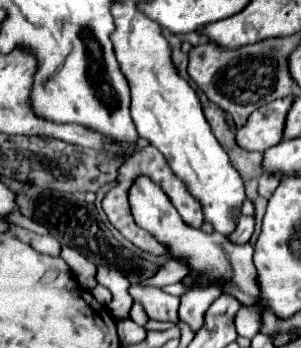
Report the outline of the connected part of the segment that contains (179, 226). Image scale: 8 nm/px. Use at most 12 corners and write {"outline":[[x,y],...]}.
{"outline":[[139,176],[129,192],[135,222],[189,268],[183,296],[227,272],[223,292],[259,304],[251,244],[185,224],[163,188]]}

